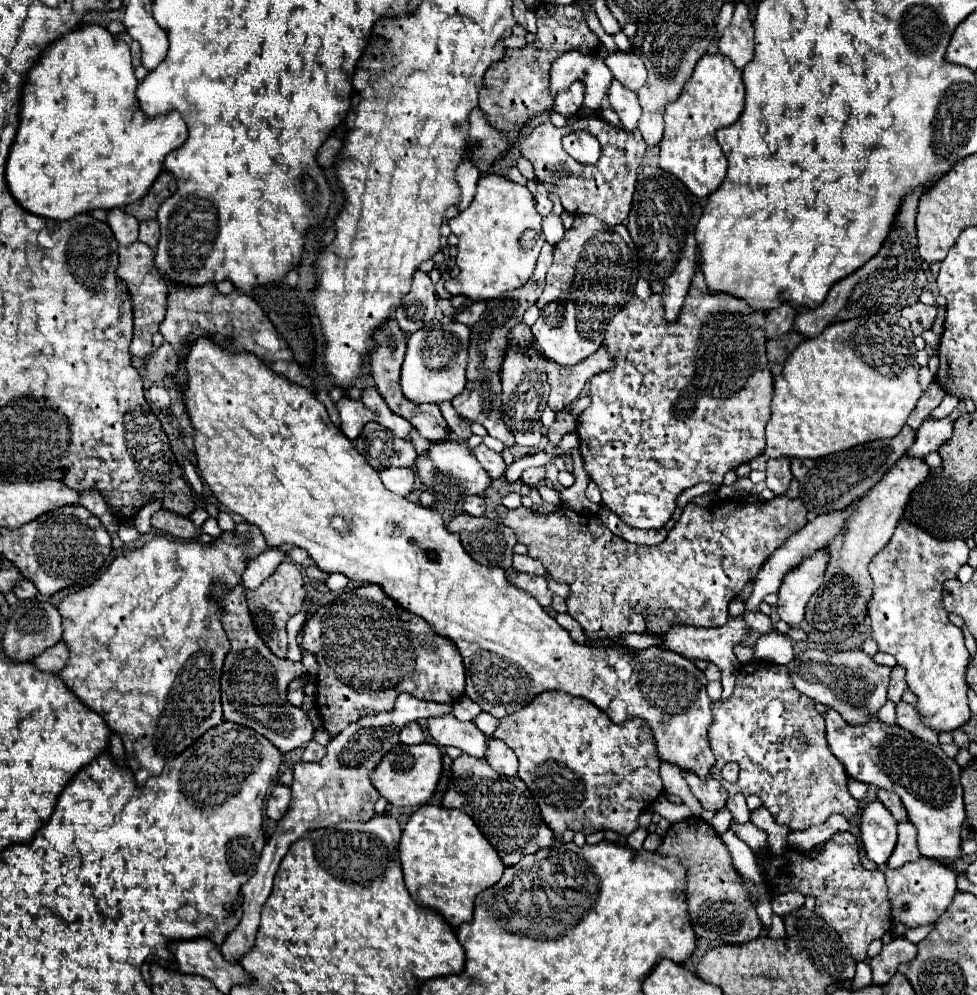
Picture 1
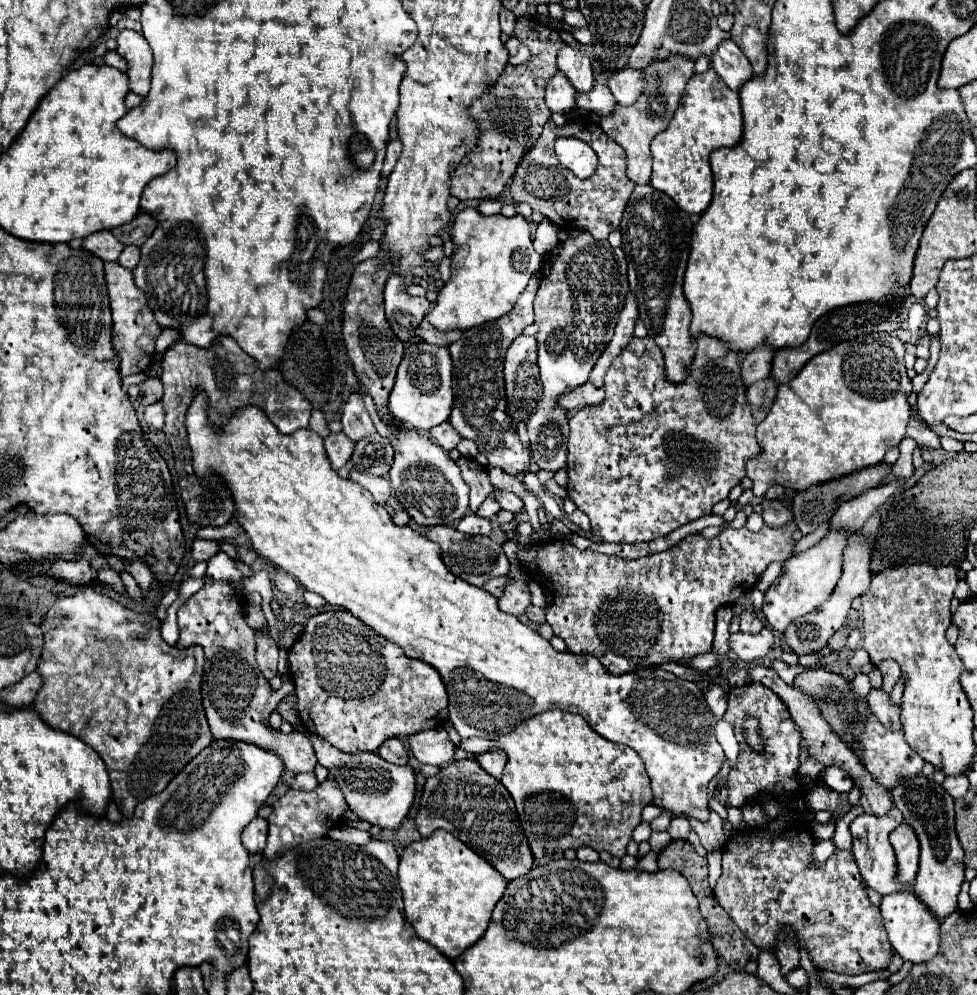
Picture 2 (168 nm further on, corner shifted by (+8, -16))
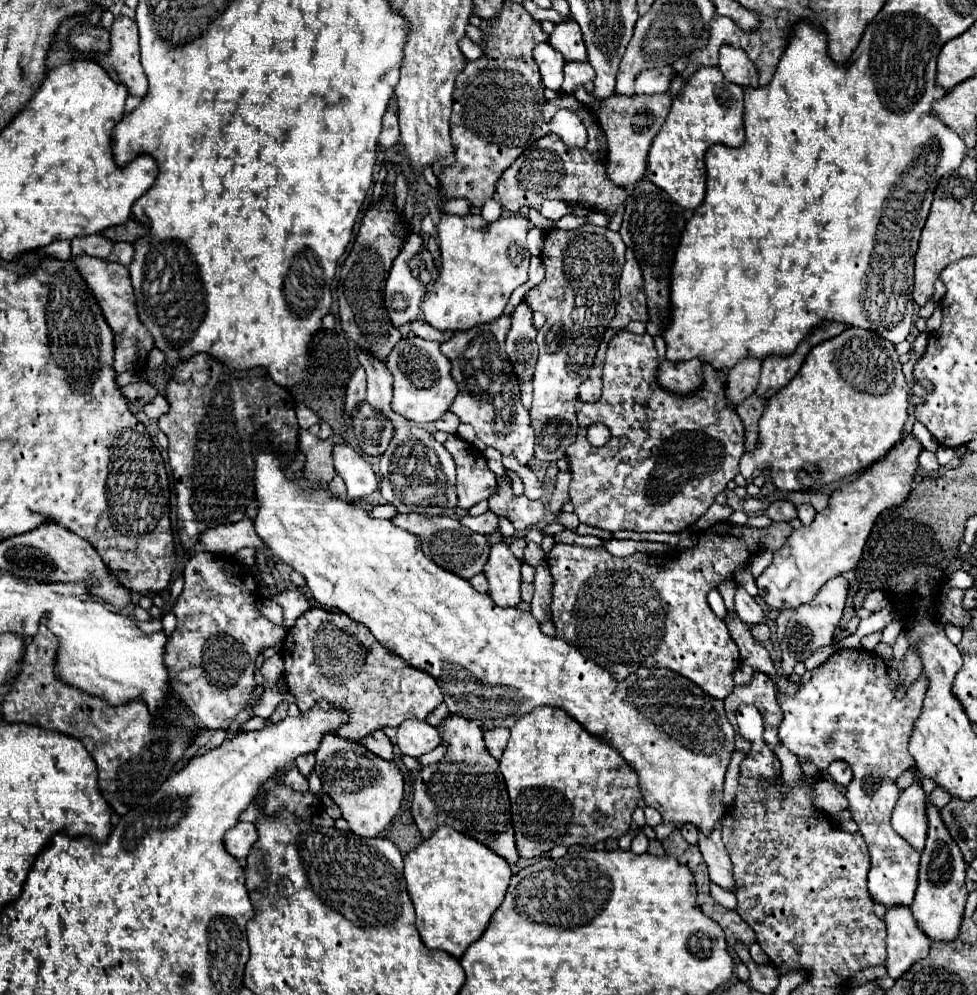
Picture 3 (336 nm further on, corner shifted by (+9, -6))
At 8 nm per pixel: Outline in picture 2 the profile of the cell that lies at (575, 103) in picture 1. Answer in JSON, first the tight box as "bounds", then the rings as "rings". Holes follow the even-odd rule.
{"bounds":[545,72,575,112],"rings":[[[557,72],[557,76],[553,76],[553,80],[549,80],[545,88],[545,102],[551,112],[573,110],[575,108],[573,96],[575,96],[575,88],[569,84],[569,80],[565,80],[565,76],[561,76],[561,72]]]}

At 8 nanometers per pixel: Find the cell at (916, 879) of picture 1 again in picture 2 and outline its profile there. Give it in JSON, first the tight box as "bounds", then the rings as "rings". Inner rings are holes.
{"bounds":[881,890,939,964],"rings":[[[907,890],[907,892],[895,892],[889,896],[883,896],[881,900],[881,916],[883,916],[883,926],[889,934],[889,940],[893,944],[893,950],[911,964],[923,964],[929,962],[939,948],[939,922],[931,912],[917,900],[917,896]]]}

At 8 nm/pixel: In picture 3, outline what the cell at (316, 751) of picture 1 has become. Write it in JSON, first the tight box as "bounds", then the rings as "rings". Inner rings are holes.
{"bounds":[284,766,308,792],"rings":[[[296,766],[286,774],[284,784],[290,786],[292,790],[298,790],[298,792],[306,792],[306,790],[308,790],[308,778],[304,778],[304,776],[300,774],[300,770],[296,770]]]}

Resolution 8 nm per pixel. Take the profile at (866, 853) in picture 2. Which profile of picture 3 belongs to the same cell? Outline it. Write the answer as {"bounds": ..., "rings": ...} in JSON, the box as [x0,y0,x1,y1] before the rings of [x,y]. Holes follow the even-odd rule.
{"bounds":[778,650,920,906],"rings":[[[868,650],[834,652],[824,664],[814,668],[810,682],[798,694],[778,694],[778,702],[784,712],[778,736],[792,754],[804,762],[812,762],[820,771],[835,760],[848,762],[854,770],[846,798],[848,810],[870,852],[870,896],[884,906],[910,906],[920,854],[892,830],[890,814],[900,794],[896,780],[904,770],[914,766],[914,758],[908,754],[908,734],[920,706],[896,700],[884,662]]]}

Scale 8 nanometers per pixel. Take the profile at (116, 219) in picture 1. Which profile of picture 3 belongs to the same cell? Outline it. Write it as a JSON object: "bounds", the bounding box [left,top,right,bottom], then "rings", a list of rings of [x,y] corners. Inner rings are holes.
{"bounds":[72,234,114,258],"rings":[[[90,234],[90,236],[82,236],[82,238],[72,240],[72,254],[74,256],[88,254],[88,256],[98,256],[98,258],[108,258],[112,248],[114,248],[114,242],[104,238],[102,234]]]}

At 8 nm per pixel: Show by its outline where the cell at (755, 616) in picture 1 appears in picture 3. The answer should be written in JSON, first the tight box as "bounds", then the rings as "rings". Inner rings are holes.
{"bounds":[734,588,764,624],"rings":[[[744,588],[736,590],[734,602],[736,602],[736,612],[738,612],[742,622],[746,622],[746,624],[760,624],[764,620],[762,608],[756,604],[756,600]]]}

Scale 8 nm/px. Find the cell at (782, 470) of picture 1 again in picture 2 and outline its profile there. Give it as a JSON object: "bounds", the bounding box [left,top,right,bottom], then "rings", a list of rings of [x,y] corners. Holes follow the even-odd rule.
{"bounds":[763,500,793,528],"rings":[[[763,500],[763,520],[771,528],[779,528],[793,520],[793,512],[777,500]]]}

